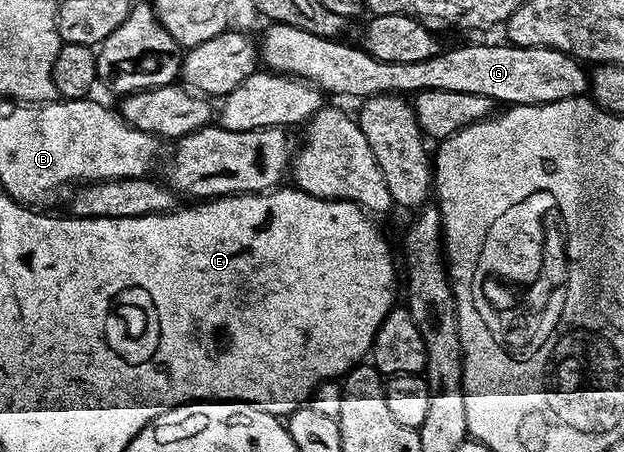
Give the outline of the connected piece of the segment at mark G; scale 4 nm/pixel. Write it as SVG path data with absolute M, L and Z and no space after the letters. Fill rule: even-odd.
M268 22L266 26L263 36L258 36L257 39L257 55L262 66L280 75L306 79L308 83L318 87L328 96L356 95L357 100L364 101L373 95L449 89L453 93L481 93L481 97L489 97L501 105L526 105L528 103L552 103L562 99L578 99L586 96L589 91L588 68L575 56L566 55L565 52L552 47L517 47L508 45L506 42L477 41L477 43L469 44L468 47L455 47L452 51L440 50L439 54L425 61L386 63L373 57L359 45L350 47L349 44L339 39L317 37L317 33L305 33L305 29L297 29L293 25L284 23Z

